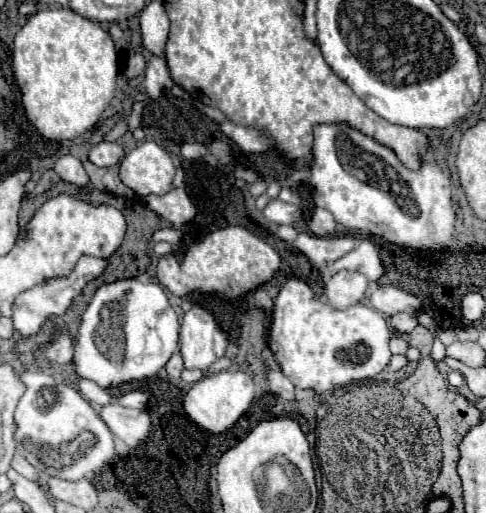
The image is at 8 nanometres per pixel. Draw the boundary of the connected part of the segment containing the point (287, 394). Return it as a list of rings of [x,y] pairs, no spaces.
[[[269,371],[267,381],[269,381],[269,387],[271,387],[271,393],[275,393],[277,397],[281,397],[285,401],[295,399],[295,387],[281,371]]]

